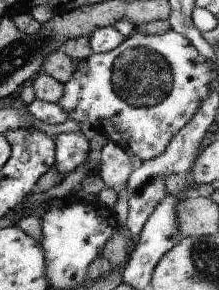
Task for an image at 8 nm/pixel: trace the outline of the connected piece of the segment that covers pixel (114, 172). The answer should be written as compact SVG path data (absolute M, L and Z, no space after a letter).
M108 142L100 149L99 176L104 187L114 191L114 195L118 195L124 189L134 166L129 155L115 143Z

